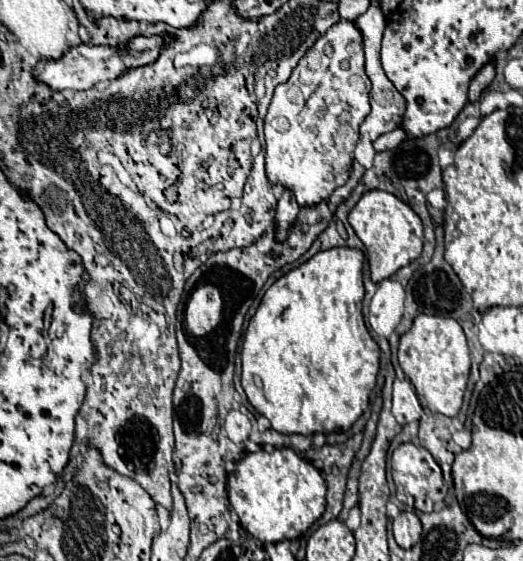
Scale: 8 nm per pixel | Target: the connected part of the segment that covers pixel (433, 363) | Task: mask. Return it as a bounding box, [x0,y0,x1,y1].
[398,315,470,417]

